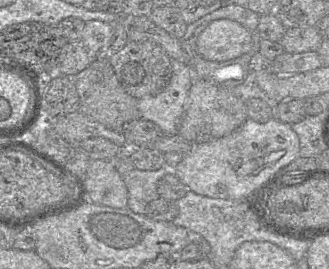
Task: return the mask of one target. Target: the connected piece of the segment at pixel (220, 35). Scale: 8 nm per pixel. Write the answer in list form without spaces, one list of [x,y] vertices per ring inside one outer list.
[[[225,18],[209,23],[197,40],[197,52],[208,61],[235,59],[251,48],[252,33],[239,22]]]

